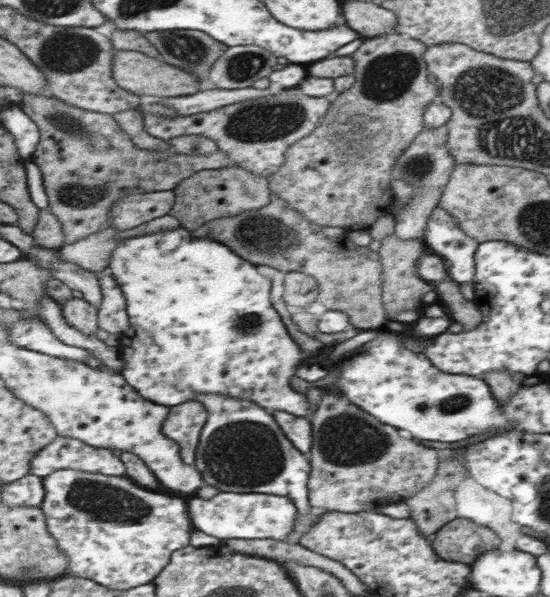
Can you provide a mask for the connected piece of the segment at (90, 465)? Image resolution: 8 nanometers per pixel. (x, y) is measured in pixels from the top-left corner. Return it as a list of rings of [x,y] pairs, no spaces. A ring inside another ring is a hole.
[[[57,437],[51,445],[41,449],[31,461],[32,473],[42,478],[61,469],[127,476],[127,466],[111,449],[93,447],[81,439],[71,437]]]

